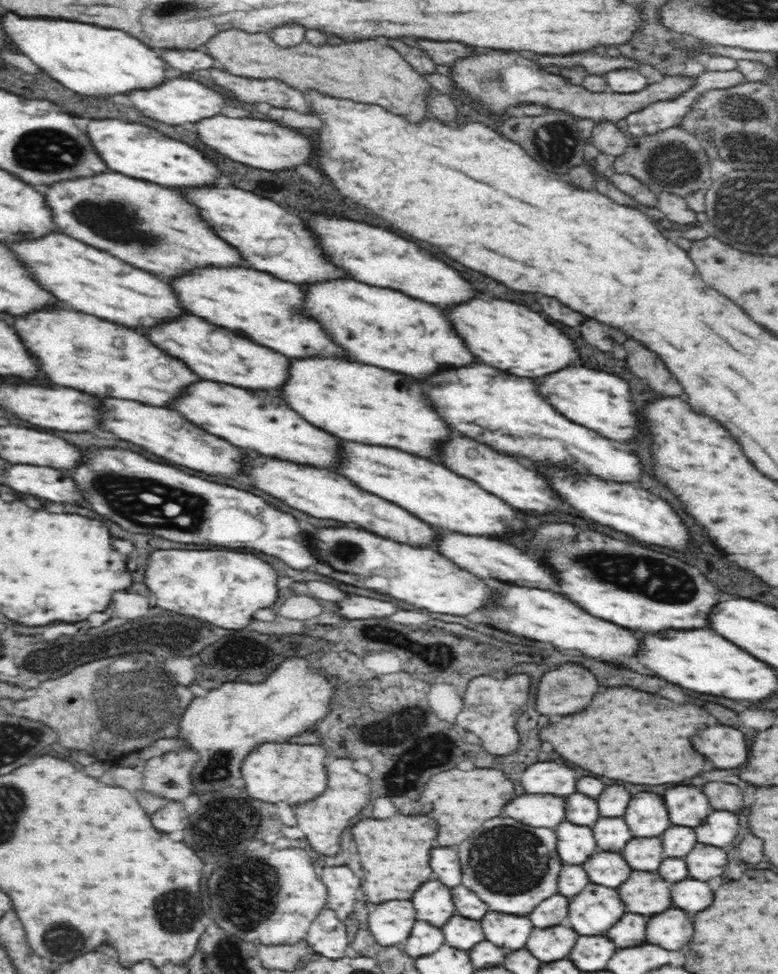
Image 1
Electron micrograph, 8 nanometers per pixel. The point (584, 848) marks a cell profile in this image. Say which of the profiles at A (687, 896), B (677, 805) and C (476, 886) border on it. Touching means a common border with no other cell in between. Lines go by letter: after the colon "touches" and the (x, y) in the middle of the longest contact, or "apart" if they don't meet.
A: apart
B: apart
C: touches (557, 846)

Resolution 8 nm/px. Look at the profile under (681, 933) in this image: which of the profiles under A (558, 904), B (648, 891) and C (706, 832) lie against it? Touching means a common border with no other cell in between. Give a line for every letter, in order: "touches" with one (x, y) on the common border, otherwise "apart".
A: apart
B: touches (663, 912)
C: apart

